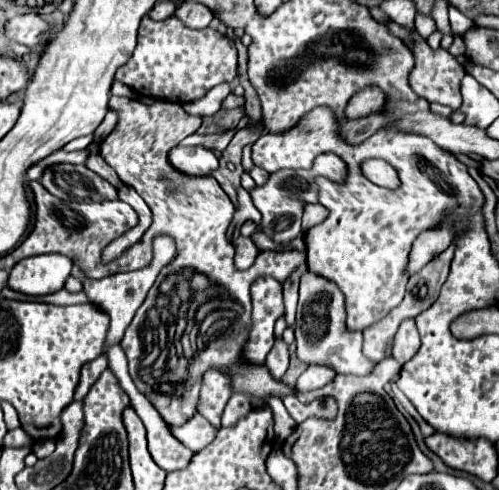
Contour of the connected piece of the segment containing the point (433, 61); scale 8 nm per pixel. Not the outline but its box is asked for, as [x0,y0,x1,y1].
[387,23,465,109]

